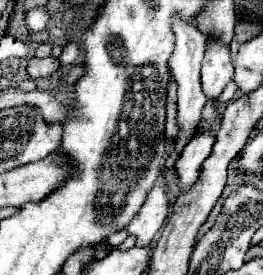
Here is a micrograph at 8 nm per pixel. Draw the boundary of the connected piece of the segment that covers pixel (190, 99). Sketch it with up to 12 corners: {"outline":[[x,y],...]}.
{"outline":[[175,19],[175,49],[169,69],[179,85],[179,135],[165,167],[199,129],[207,97],[199,69],[205,35]]}

